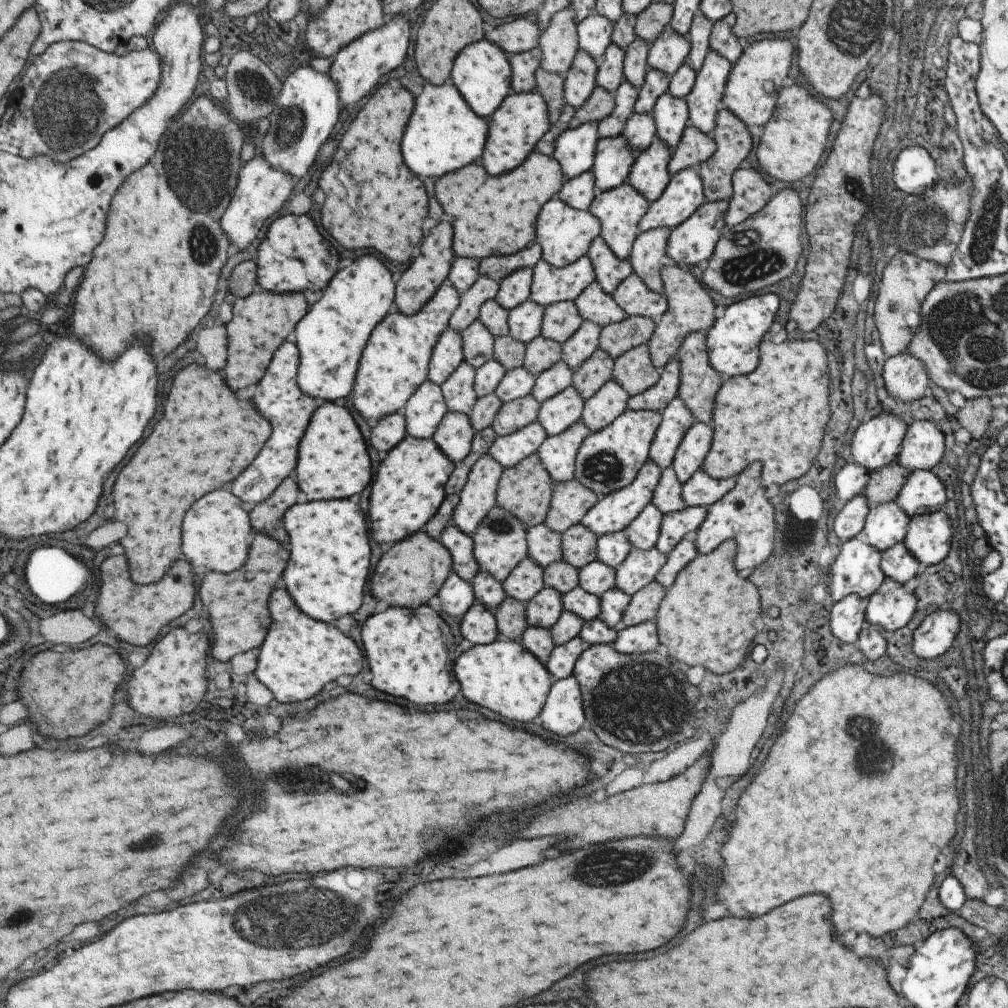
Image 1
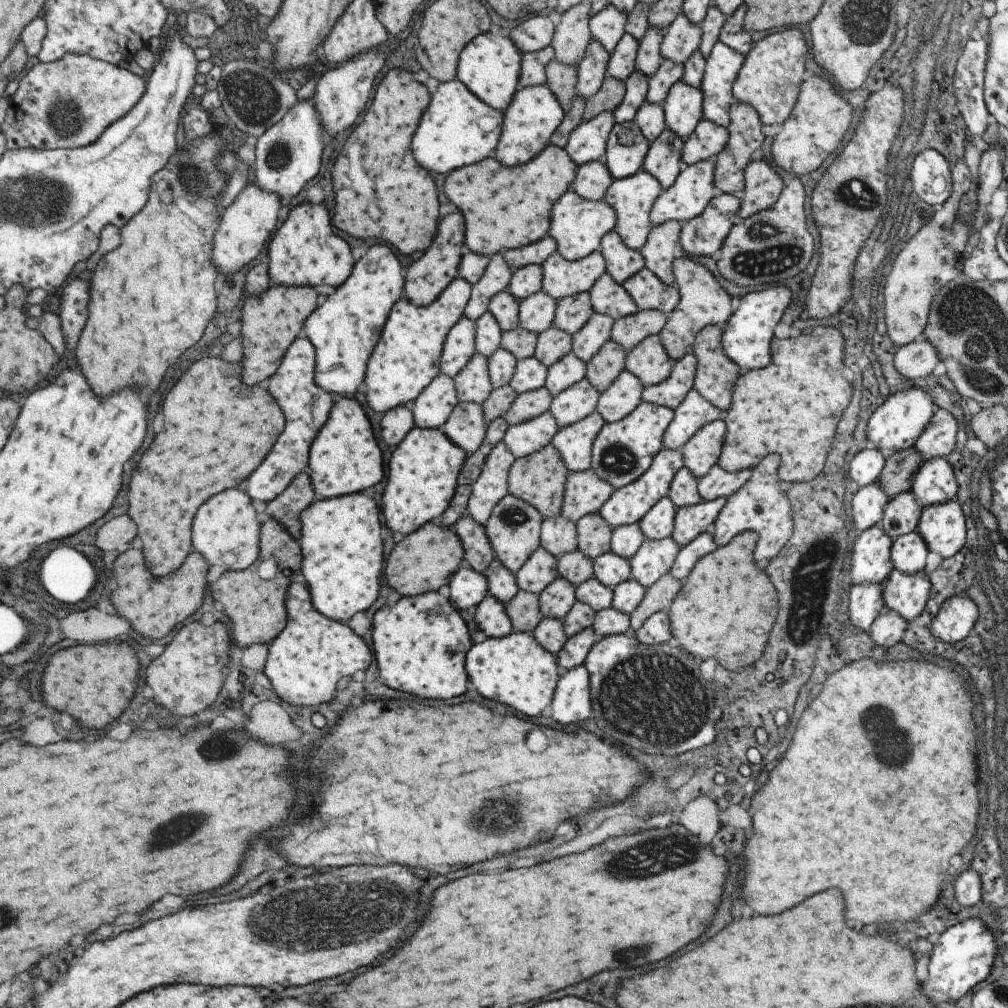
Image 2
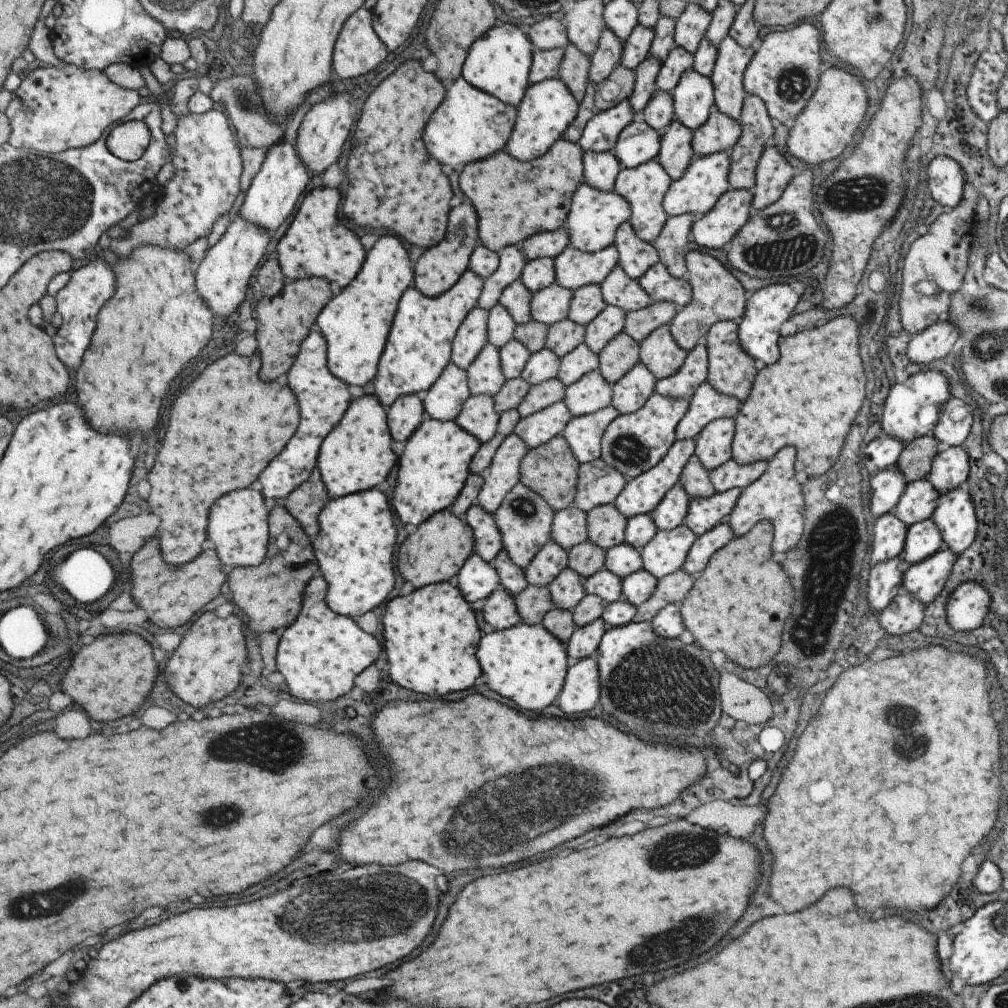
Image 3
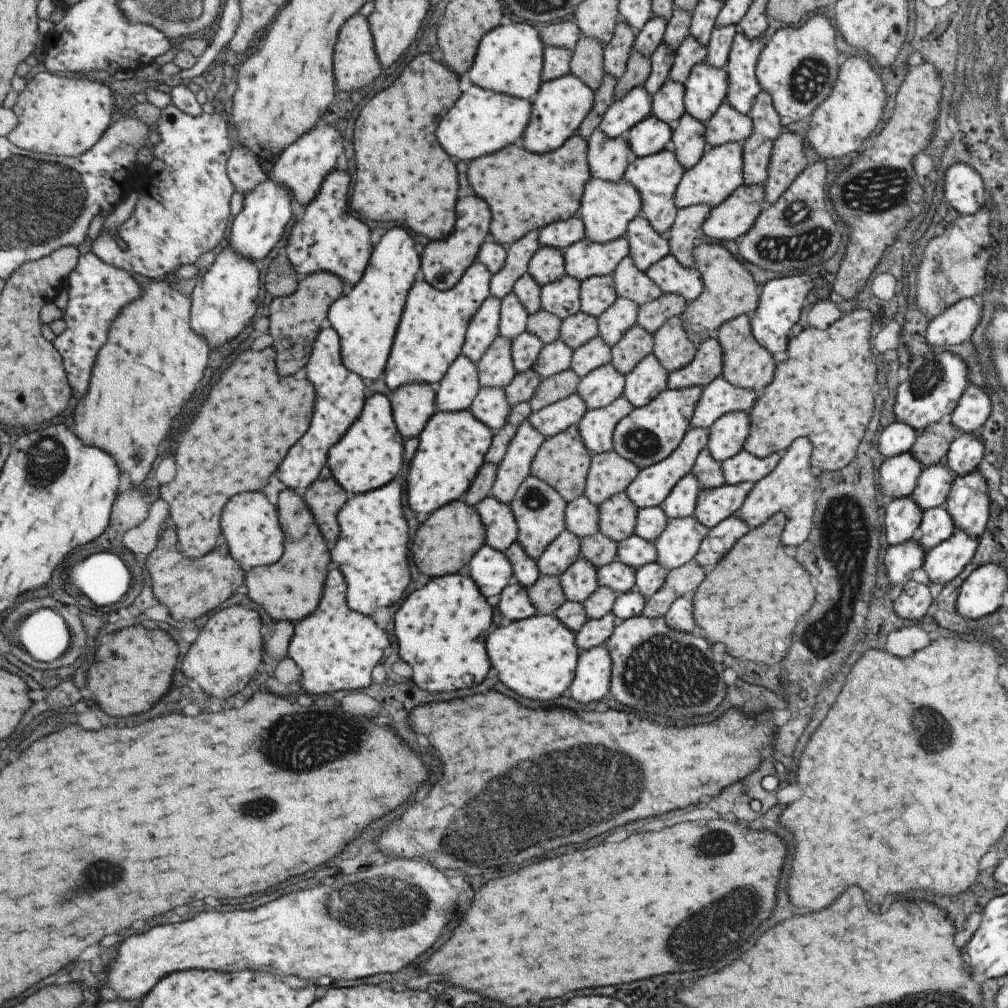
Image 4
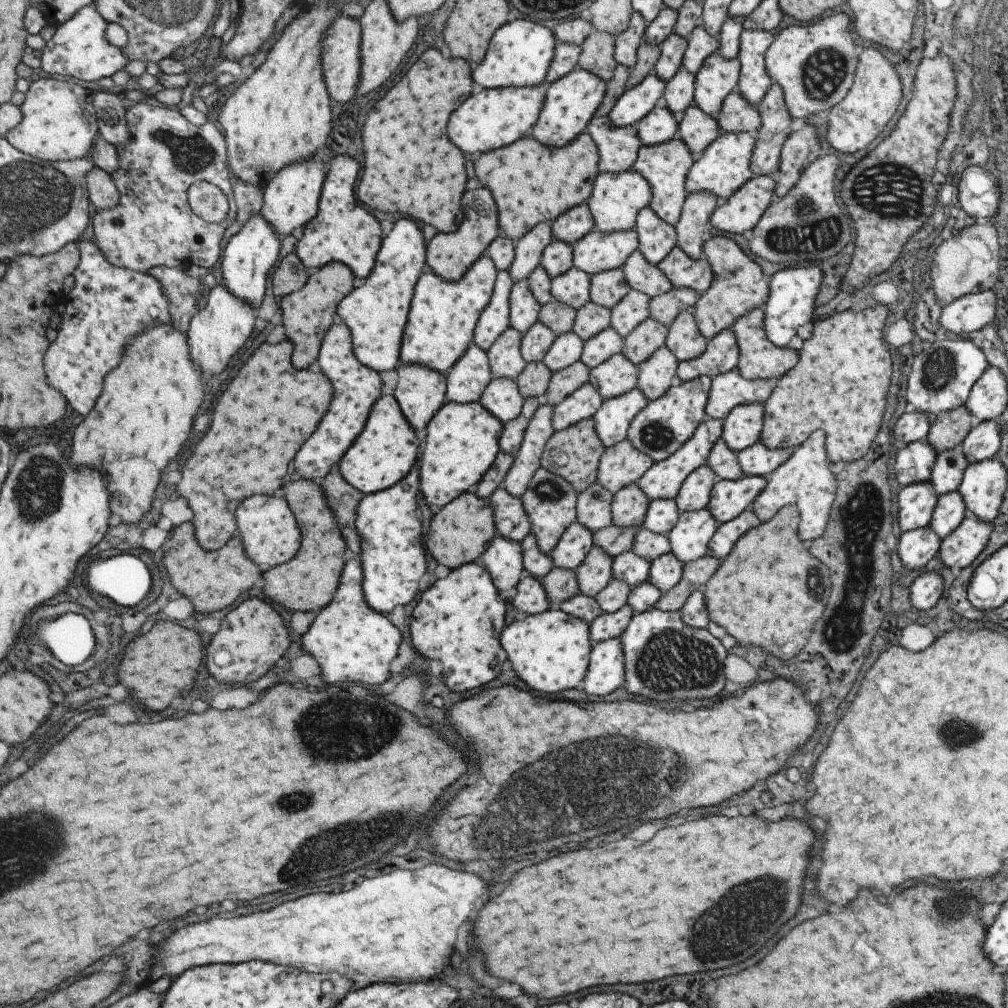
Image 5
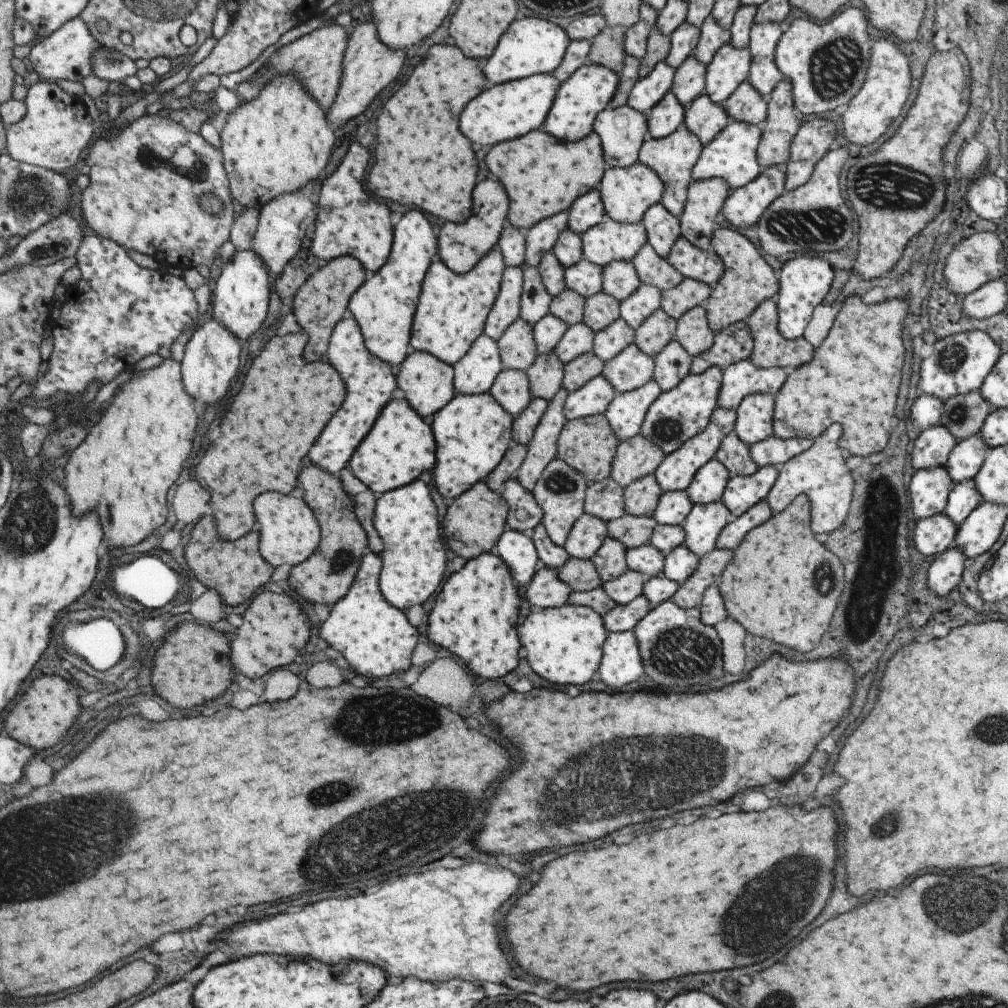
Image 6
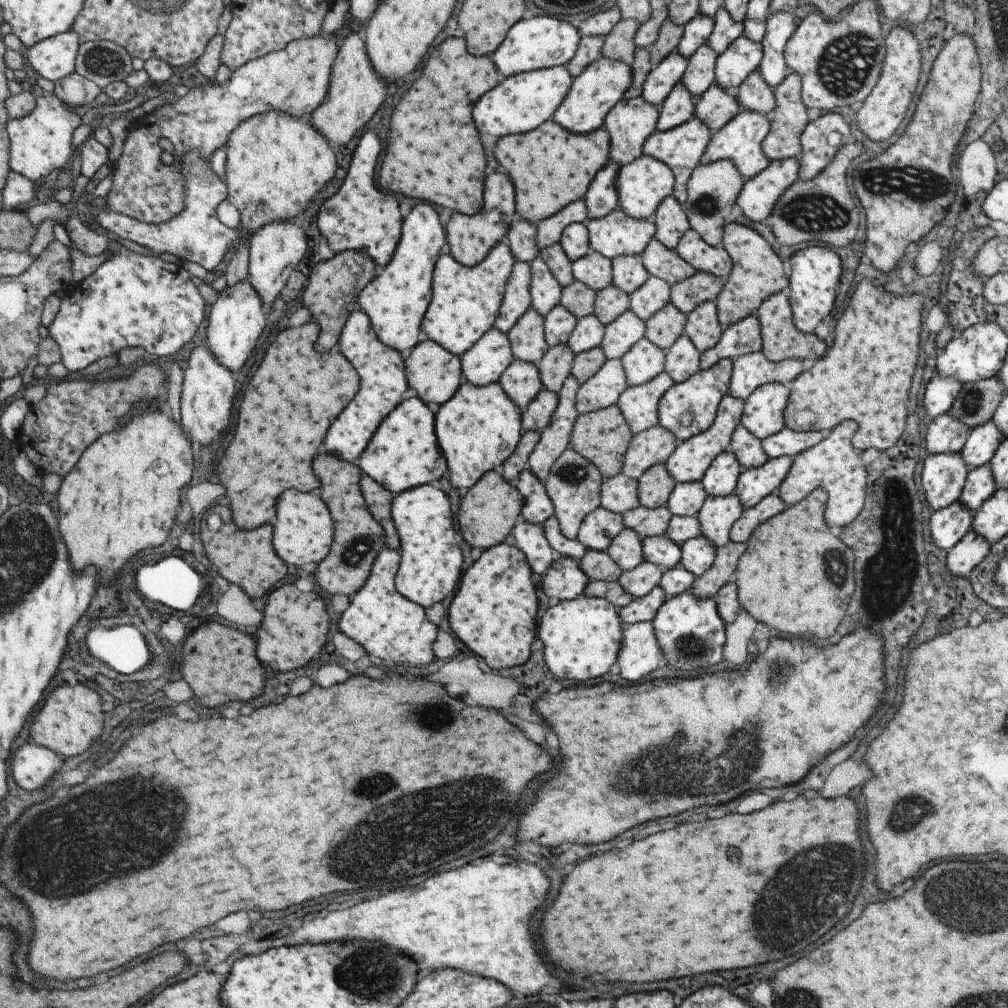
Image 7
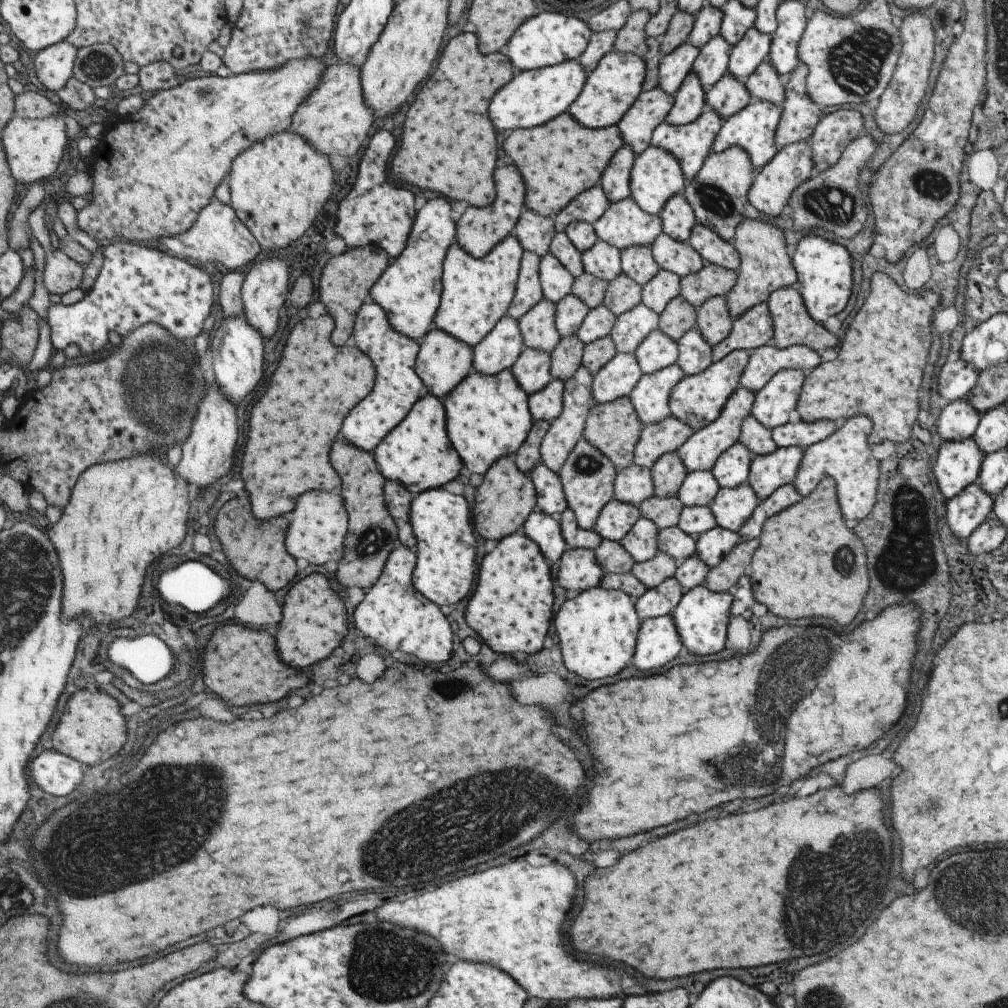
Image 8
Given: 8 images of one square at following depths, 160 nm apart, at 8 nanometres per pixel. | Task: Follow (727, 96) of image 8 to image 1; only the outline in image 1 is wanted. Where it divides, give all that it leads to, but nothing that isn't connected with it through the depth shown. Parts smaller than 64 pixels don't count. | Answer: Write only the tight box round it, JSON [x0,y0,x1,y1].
[625,137,670,203]

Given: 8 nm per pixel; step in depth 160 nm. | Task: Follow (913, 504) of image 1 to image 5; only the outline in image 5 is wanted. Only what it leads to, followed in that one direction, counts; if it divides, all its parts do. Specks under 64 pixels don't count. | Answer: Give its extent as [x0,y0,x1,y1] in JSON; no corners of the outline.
[958,419,1000,464]

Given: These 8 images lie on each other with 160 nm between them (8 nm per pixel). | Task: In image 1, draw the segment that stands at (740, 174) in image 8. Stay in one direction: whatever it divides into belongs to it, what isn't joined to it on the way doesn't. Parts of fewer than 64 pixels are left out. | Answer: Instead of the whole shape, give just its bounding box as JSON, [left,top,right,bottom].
[628,227,669,294]

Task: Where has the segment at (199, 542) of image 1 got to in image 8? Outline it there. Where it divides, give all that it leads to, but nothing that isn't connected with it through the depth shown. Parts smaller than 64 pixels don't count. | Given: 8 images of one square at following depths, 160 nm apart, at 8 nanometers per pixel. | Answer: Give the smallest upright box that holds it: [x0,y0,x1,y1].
[284,492,348,564]

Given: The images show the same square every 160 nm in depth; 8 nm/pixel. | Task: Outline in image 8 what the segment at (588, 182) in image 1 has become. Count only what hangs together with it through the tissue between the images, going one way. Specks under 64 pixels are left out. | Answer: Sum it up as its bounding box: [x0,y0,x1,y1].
[615,87,673,156]

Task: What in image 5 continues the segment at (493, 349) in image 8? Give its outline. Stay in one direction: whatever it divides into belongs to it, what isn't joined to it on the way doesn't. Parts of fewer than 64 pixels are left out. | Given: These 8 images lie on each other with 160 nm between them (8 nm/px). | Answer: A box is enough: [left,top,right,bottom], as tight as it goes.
[446,343,492,402]

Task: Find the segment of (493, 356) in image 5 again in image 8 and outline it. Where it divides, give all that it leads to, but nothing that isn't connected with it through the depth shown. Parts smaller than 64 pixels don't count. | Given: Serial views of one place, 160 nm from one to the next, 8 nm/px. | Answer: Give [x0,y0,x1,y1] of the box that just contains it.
[518,299,560,353]

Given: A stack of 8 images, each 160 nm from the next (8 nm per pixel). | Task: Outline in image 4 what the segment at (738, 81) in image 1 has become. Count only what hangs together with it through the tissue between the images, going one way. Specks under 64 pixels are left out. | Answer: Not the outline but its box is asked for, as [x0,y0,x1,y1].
[755,14,840,122]

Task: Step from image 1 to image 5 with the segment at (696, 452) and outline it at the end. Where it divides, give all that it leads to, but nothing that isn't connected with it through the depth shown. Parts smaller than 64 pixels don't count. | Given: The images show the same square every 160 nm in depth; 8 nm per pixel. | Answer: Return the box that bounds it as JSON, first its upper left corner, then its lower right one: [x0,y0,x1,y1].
[721,403,763,452]

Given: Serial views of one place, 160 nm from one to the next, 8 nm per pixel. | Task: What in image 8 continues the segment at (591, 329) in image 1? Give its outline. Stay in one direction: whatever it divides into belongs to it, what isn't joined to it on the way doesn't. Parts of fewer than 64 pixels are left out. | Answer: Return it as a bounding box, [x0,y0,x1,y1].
[640,269,680,314]

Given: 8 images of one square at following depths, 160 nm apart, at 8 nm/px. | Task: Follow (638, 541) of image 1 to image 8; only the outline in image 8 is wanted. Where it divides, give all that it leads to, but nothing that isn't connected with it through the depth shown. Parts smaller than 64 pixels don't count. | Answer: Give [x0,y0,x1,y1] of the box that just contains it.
[711,443,752,487]

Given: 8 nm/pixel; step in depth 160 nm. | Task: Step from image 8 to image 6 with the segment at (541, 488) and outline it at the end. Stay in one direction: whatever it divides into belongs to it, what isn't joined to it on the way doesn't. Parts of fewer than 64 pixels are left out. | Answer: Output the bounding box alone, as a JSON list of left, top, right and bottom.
[501,478,542,532]

